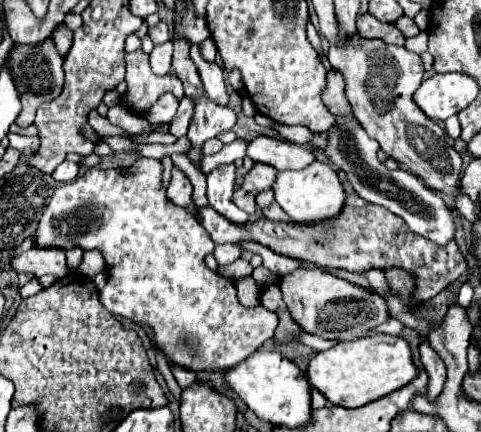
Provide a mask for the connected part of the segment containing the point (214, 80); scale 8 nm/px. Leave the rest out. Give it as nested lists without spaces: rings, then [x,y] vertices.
[[[192,45],[190,49],[190,57],[198,69],[198,75],[200,75],[200,81],[202,81],[202,87],[204,87],[204,95],[218,103],[218,105],[226,105],[228,103],[228,93],[226,93],[226,83],[224,83],[224,73],[222,69],[218,67],[218,63],[210,63],[202,57],[200,53],[200,45]]]

